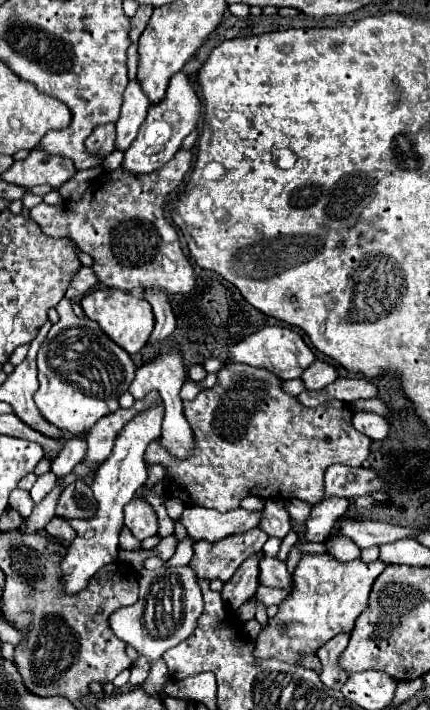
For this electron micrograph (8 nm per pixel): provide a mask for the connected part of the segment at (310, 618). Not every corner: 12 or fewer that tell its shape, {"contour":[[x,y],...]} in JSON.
{"contour":[[302,555],[254,655],[298,663],[352,631],[388,565]]}

